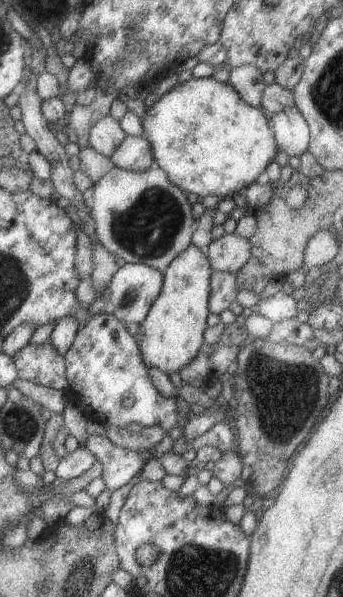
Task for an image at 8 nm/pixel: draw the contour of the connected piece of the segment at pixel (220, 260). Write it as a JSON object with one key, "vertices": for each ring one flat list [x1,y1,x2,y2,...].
{"vertices":[[224,234,212,240,207,247,206,257,212,271,235,273,250,259,250,245,247,239,235,235]]}

